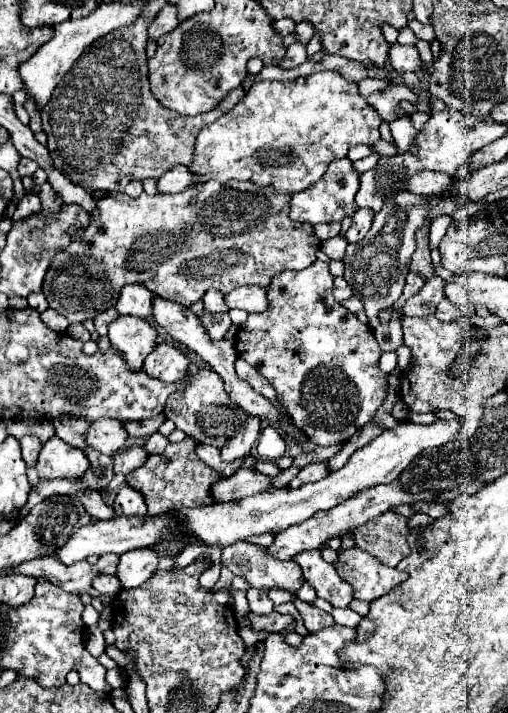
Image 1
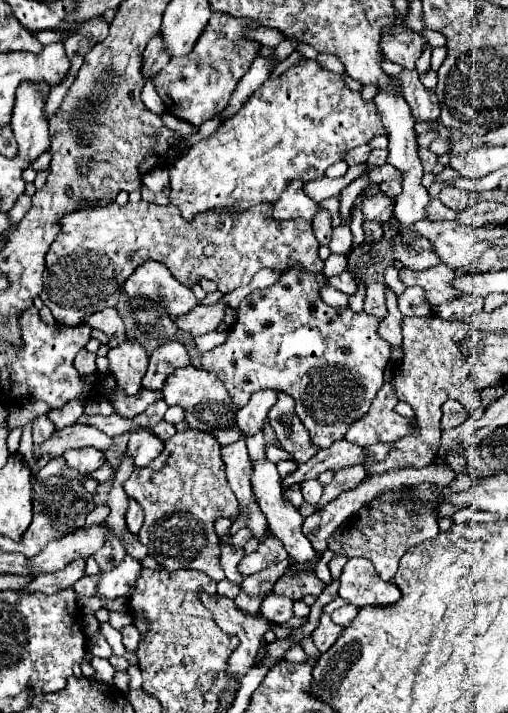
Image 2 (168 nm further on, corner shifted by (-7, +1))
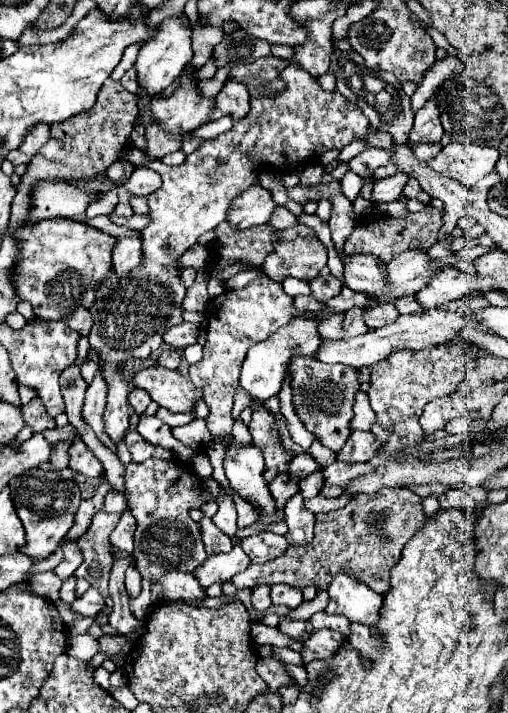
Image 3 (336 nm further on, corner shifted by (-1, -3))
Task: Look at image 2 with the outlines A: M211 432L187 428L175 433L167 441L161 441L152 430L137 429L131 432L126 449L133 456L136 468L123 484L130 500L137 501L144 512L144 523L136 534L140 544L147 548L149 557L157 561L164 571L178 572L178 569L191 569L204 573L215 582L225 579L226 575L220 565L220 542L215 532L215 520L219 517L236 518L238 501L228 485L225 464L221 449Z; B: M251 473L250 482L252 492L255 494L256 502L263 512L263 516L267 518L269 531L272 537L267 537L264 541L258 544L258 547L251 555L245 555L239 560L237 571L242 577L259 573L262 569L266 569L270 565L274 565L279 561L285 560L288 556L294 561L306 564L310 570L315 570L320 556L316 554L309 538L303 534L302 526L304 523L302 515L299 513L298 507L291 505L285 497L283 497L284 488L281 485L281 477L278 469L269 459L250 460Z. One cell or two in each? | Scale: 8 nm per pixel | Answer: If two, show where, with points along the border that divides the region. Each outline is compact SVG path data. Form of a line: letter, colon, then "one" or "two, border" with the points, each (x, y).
A: two, border (164, 441), (163, 447), (157, 456), (146, 465), (136, 467)
B: two, border (272, 536), (280, 542), (288, 555)

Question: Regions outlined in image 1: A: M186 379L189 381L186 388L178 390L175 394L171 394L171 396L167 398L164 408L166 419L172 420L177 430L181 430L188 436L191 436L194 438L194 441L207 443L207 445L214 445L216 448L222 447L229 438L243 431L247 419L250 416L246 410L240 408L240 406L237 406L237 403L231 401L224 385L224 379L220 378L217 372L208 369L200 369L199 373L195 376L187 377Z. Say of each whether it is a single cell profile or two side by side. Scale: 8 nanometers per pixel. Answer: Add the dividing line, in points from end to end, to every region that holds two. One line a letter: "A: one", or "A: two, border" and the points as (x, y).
A: one

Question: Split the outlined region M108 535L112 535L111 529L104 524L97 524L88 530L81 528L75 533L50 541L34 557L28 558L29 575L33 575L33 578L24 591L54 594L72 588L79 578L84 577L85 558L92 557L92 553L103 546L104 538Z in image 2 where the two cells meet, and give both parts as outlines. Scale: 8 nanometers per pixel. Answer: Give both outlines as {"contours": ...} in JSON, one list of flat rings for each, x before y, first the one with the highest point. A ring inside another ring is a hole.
{"contours":[[[104,524,91,526,90,529,83,528,76,530,75,533,67,534,64,537,50,541,49,544,39,550,34,557,28,558,29,575,42,575,44,573,55,573,66,568,66,565,78,558,92,557,92,553,103,546,104,538,112,535,111,529]],[[78,558,58,572,33,575,31,582,24,591,54,594,72,588,79,578,84,577,85,562,85,558]]]}

